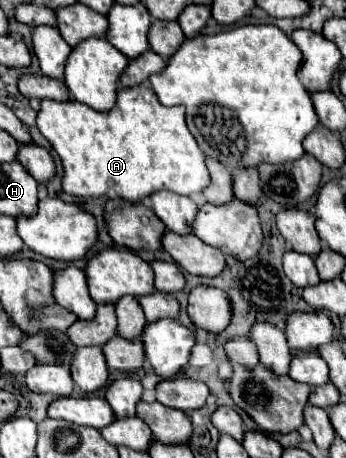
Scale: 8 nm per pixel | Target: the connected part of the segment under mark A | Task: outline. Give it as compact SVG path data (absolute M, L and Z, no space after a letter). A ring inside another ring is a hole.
M148 81L136 85L134 89L120 89L116 107L108 113L96 113L80 101L40 101L38 129L50 141L54 151L60 155L64 165L62 187L74 197L104 197L104 199L124 199L138 203L156 191L174 191L178 195L198 195L210 185L210 173L204 163L204 153L200 151L196 139L186 127L184 107L164 107Z

